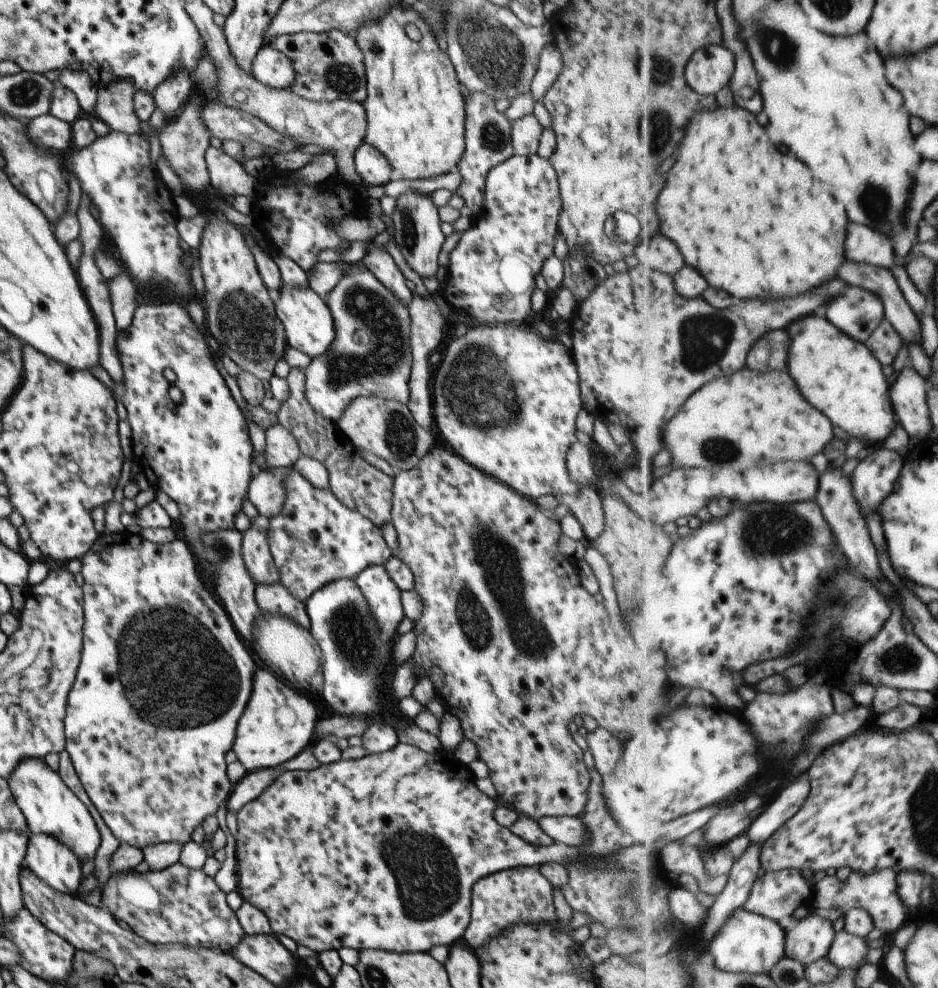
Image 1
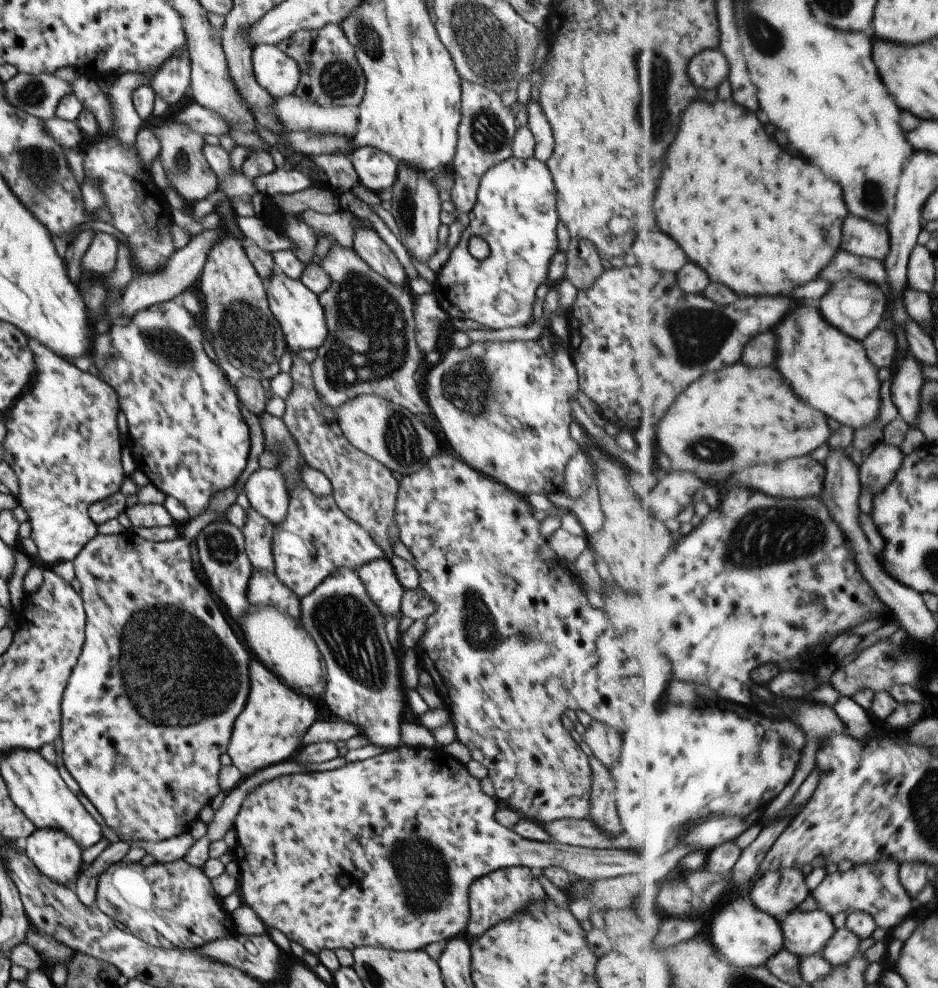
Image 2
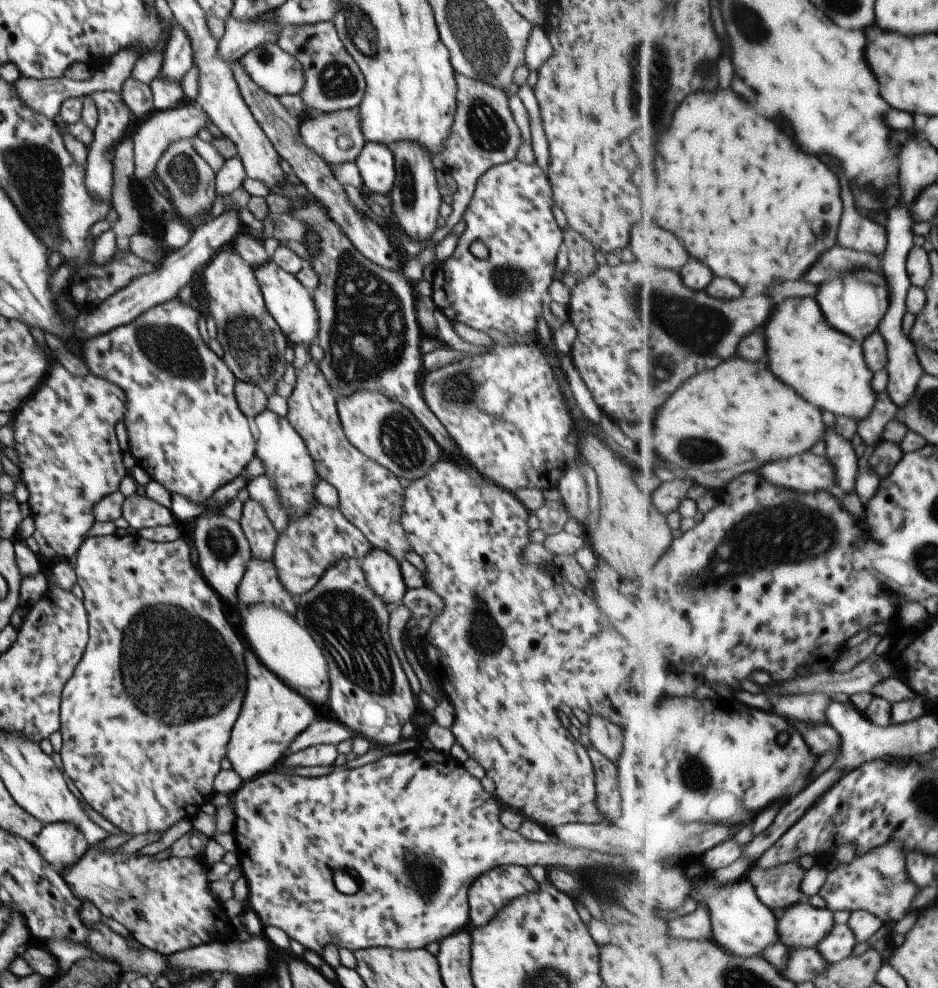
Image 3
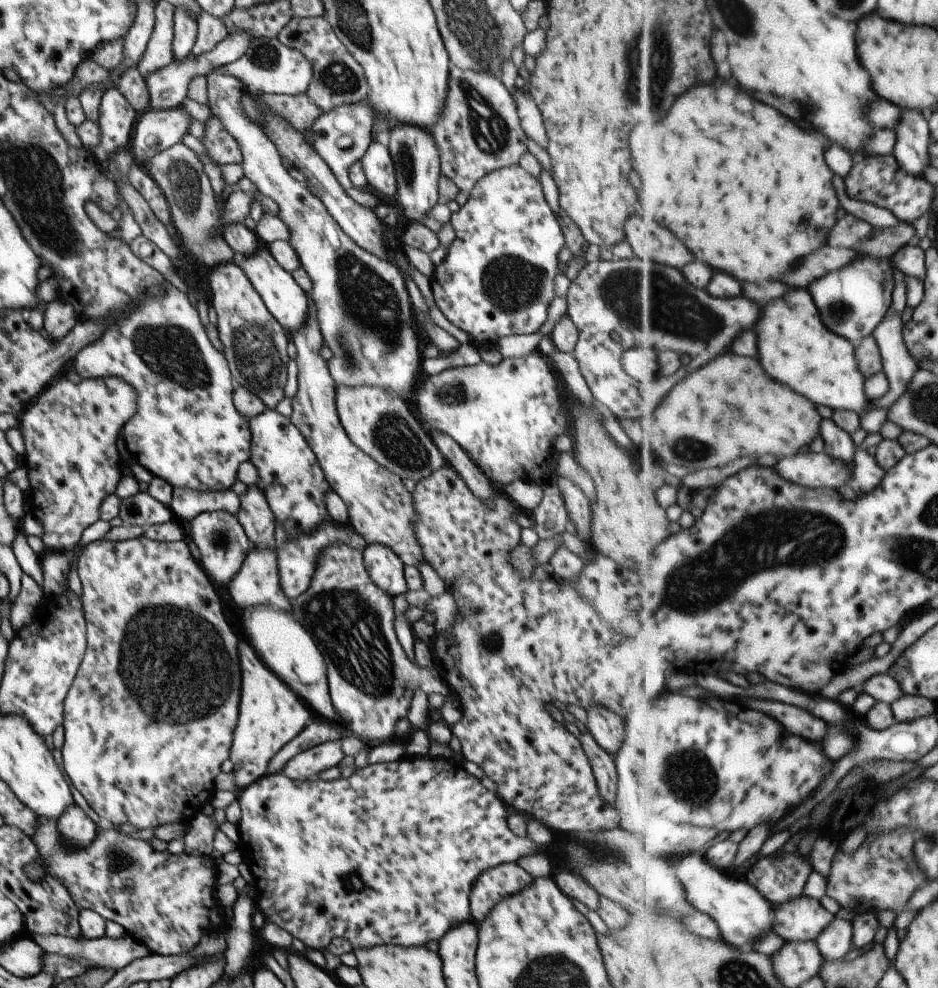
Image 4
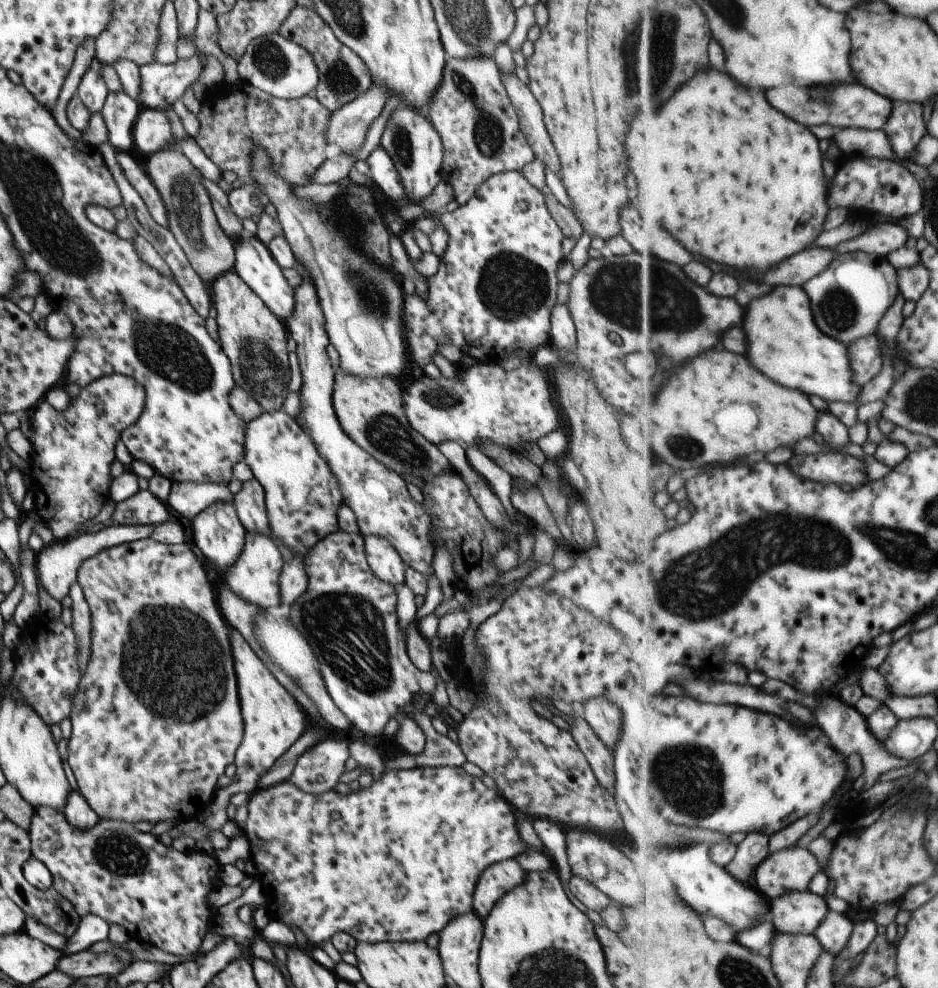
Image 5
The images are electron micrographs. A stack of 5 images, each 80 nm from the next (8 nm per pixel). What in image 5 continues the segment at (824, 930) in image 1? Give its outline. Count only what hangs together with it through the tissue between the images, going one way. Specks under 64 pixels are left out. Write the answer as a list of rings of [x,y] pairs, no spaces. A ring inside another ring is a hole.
[[[793,889],[768,901],[769,916],[777,931],[813,935],[830,911],[825,900],[811,889]]]

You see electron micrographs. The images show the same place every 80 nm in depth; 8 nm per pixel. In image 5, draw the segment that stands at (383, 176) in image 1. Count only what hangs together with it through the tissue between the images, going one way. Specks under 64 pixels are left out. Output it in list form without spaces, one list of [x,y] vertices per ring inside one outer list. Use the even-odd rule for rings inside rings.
[[[376,147],[365,161],[371,173],[371,181],[375,182],[375,186],[378,186],[389,200],[393,202],[401,200],[404,197],[404,188],[399,173],[395,170],[387,153]]]

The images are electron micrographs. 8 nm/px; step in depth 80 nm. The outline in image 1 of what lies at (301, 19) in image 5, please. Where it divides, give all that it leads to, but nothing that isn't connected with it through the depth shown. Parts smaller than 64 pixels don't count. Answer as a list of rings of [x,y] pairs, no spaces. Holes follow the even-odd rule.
[[[337,29],[327,32],[298,32],[292,35],[278,36],[269,44],[291,62],[295,71],[293,84],[289,90],[310,101],[349,100],[362,103],[365,100],[366,86],[363,55],[354,38]]]

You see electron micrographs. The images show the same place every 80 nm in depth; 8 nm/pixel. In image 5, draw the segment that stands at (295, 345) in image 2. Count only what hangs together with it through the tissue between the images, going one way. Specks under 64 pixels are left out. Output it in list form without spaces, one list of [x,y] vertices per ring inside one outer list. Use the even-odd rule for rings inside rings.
[[[241,235],[238,239],[233,239],[231,244],[234,250],[232,270],[284,324],[286,318],[293,312],[294,298],[292,287],[281,274],[282,269],[273,260],[267,247],[255,236]]]

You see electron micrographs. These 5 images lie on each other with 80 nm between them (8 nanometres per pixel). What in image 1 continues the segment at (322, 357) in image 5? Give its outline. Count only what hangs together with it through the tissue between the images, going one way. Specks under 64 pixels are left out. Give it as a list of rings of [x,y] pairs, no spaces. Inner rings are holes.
[[[290,368],[284,379],[287,381],[289,394],[280,404],[276,414],[277,424],[293,435],[301,456],[309,456],[323,464],[328,474],[328,488],[333,496],[349,510],[354,510],[367,518],[380,532],[381,526],[390,522],[392,478],[369,464],[341,432],[336,422],[313,410],[304,393],[304,369]]]

